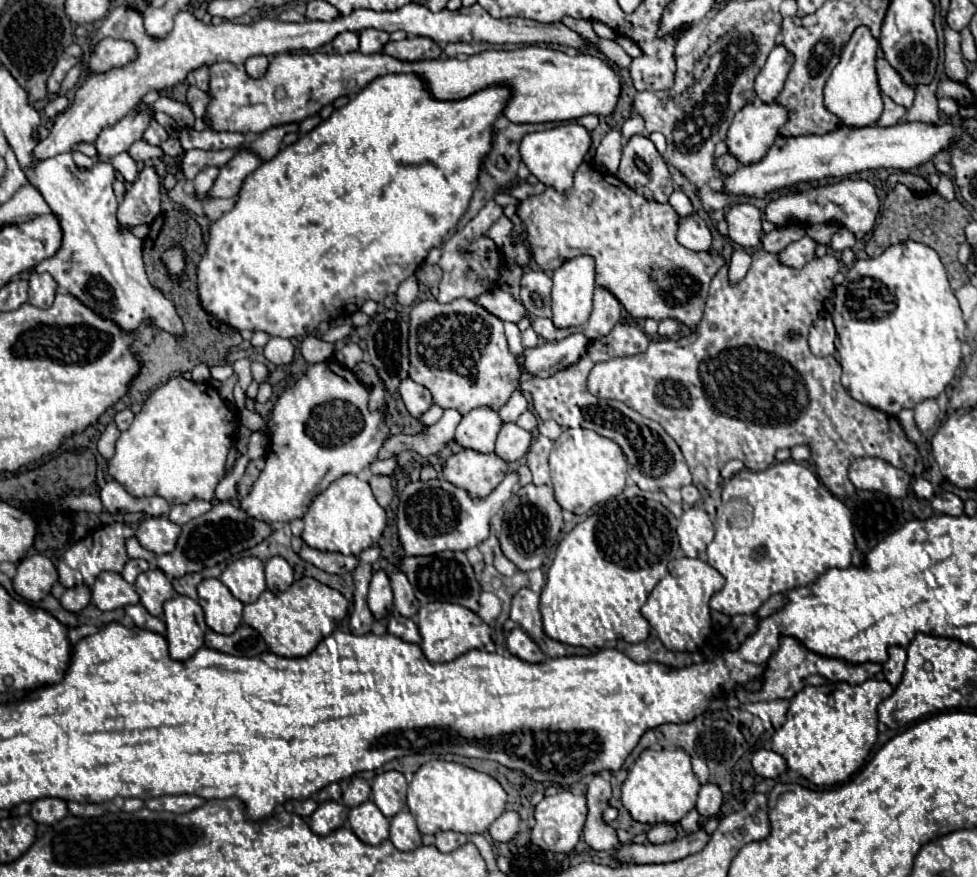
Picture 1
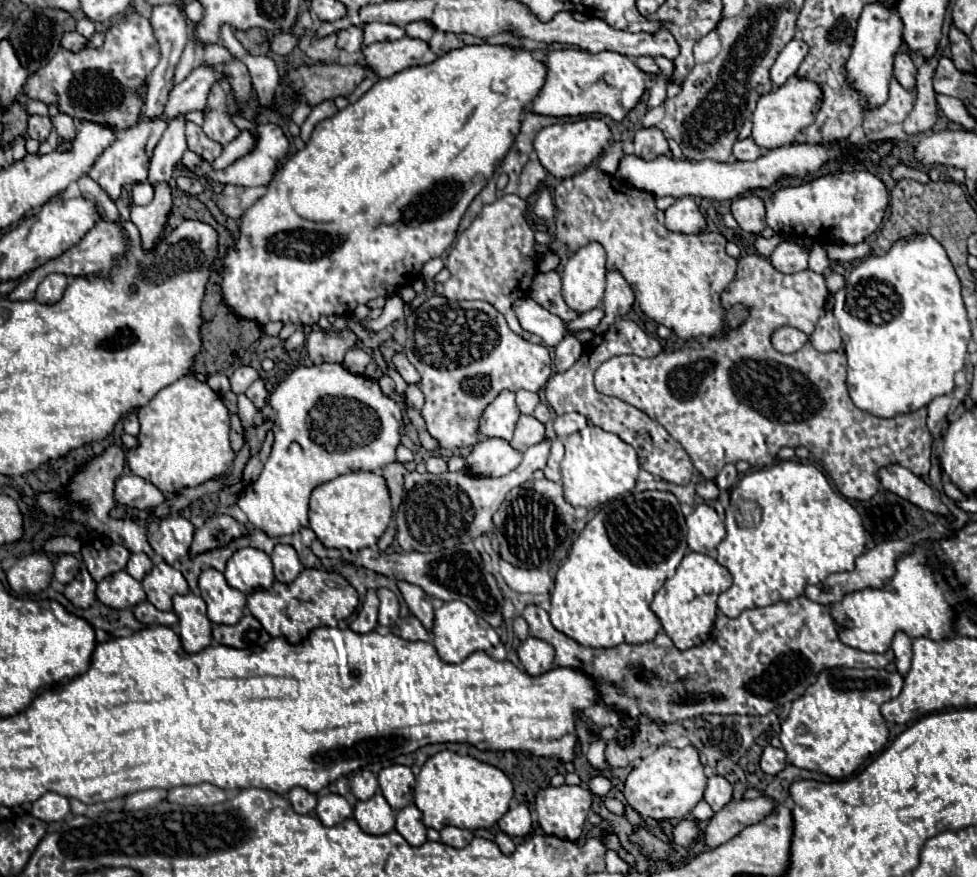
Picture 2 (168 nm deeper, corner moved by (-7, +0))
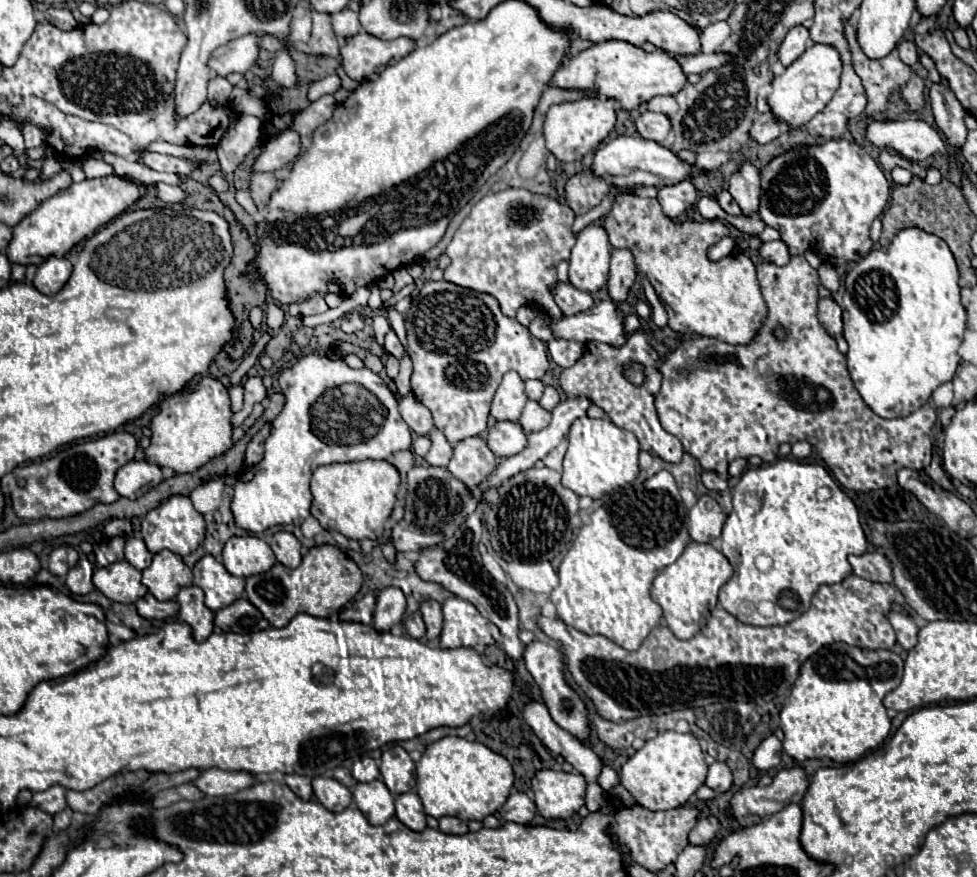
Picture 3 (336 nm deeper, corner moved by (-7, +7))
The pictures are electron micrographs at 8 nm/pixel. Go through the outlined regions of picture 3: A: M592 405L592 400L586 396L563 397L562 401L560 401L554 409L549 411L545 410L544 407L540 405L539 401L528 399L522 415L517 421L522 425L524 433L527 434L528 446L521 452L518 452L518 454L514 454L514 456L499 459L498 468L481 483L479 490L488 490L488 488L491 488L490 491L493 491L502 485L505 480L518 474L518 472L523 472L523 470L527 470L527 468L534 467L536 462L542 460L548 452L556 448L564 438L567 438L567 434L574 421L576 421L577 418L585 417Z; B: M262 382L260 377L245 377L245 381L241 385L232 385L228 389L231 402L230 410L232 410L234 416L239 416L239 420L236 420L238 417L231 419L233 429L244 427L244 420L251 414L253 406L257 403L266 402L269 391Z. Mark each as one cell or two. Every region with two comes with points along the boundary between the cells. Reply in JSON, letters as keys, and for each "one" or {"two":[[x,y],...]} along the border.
{"A":{"two":[[551,411],[549,422],[544,427],[527,435]]},"B":{"two":[[242,384],[243,404],[238,414]]}}

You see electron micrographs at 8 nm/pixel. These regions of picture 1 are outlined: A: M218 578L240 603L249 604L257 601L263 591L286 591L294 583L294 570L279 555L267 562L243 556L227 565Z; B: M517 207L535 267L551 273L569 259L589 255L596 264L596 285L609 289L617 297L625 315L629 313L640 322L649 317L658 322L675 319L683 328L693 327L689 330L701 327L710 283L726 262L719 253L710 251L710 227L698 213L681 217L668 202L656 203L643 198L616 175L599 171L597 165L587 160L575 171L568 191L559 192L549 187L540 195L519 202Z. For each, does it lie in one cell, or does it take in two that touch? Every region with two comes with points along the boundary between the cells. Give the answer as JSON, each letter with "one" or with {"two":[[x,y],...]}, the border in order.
{"A":{"two":[[264,562],[263,573],[266,589]]},"B":{"two":[[680,216],[677,221],[676,240],[693,250],[709,250]]}}

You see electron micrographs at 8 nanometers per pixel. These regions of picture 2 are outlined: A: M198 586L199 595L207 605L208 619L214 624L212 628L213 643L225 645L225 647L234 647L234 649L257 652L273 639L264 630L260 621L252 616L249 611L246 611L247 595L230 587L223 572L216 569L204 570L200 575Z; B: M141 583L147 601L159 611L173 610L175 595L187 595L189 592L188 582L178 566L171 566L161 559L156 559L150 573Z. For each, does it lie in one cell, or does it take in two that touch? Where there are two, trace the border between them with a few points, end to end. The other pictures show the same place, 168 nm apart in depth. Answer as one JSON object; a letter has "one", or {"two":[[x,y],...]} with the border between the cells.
{"A":{"two":[[246,611],[234,624],[214,625]]},"B":"one"}

